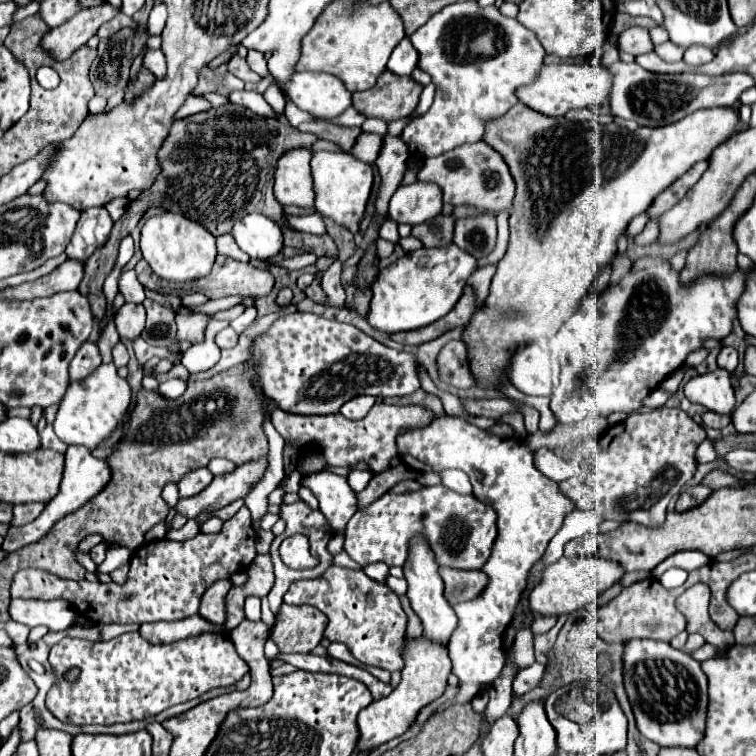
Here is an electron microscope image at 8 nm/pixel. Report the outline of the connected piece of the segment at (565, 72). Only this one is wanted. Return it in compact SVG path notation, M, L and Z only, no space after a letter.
M561 63L561 65L551 65L553 73L547 79L547 65L543 67L539 79L533 85L521 87L517 91L517 97L521 103L525 103L527 107L543 113L543 115L551 115L551 117L559 117L565 115L571 109L583 109L583 107L593 107L593 105L603 105L609 101L609 91L611 91L611 73L605 67L597 67L593 63L583 63L583 65L571 65L571 63Z

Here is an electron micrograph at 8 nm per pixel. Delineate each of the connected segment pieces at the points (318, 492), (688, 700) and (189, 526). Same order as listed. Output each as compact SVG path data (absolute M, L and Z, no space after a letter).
M319 471L319 473L305 475L301 483L309 487L317 497L319 509L327 517L329 525L335 527L337 533L345 533L347 521L357 511L357 495L349 487L347 477Z
M631 639L625 643L625 689L641 735L659 747L695 749L707 721L707 677L693 657L655 639Z
M189 519L180 529L171 528L166 537L173 541L184 541L195 537L199 533L199 526L195 519Z

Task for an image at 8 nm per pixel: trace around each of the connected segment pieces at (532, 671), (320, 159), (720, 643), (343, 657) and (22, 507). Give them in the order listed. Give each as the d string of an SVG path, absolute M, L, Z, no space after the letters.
M533 663L531 667L519 671L513 681L513 691L523 695L523 693L535 689L543 679L543 671L545 671L545 665L541 665L541 663Z
M317 151L311 159L313 181L315 181L315 209L323 215L333 219L335 223L357 229L363 215L367 201L373 189L373 167L355 159L351 153L331 153L331 151Z
M697 583L689 587L679 599L677 609L687 617L687 631L699 633L705 637L707 643L711 643L717 649L727 649L733 645L733 633L719 629L707 613L707 605L710 601L710 589L703 583Z
M331 643L327 651L333 659L339 659L339 661L345 661L345 663L351 663L351 665L359 665L359 661L355 661L355 657L351 657L351 651L343 643Z
M43 503L17 504L13 506L11 526L20 527L36 519L43 511Z

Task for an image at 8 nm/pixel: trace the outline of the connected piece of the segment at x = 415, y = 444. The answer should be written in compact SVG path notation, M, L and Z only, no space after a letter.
M441 415L425 429L413 429L397 437L397 449L409 467L425 467L435 473L445 469L461 469L469 475L473 495L491 505L497 513L497 539L491 549L491 557L483 565L487 575L487 589L479 597L451 605L459 617L459 625L449 641L449 657L453 673L457 673L457 695L443 703L435 713L443 713L445 707L455 703L471 703L475 695L487 691L499 677L505 665L503 633L513 619L513 611L519 601L519 593L525 587L525 579L533 563L543 555L547 543L561 529L563 519L575 509L569 497L559 493L559 485L545 477L533 465L533 451L521 439L495 437L467 421L451 415Z

